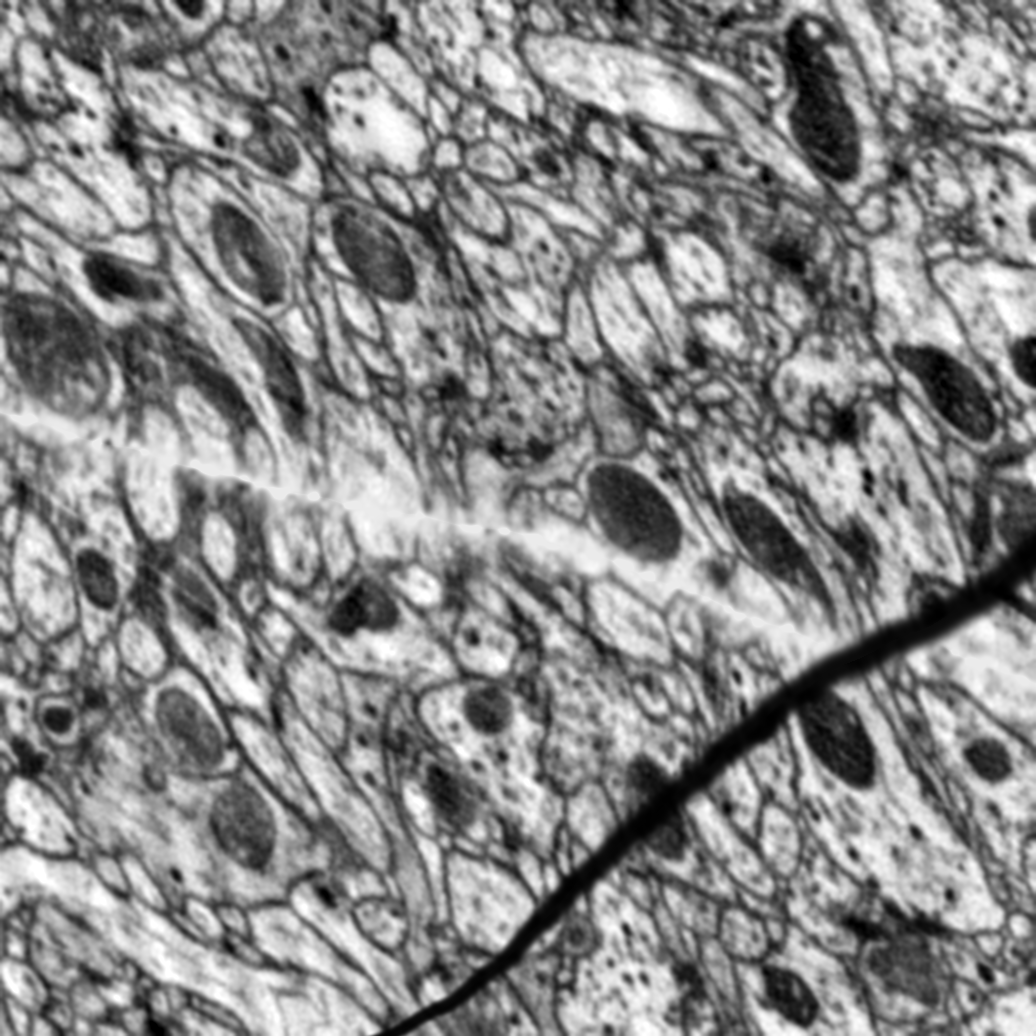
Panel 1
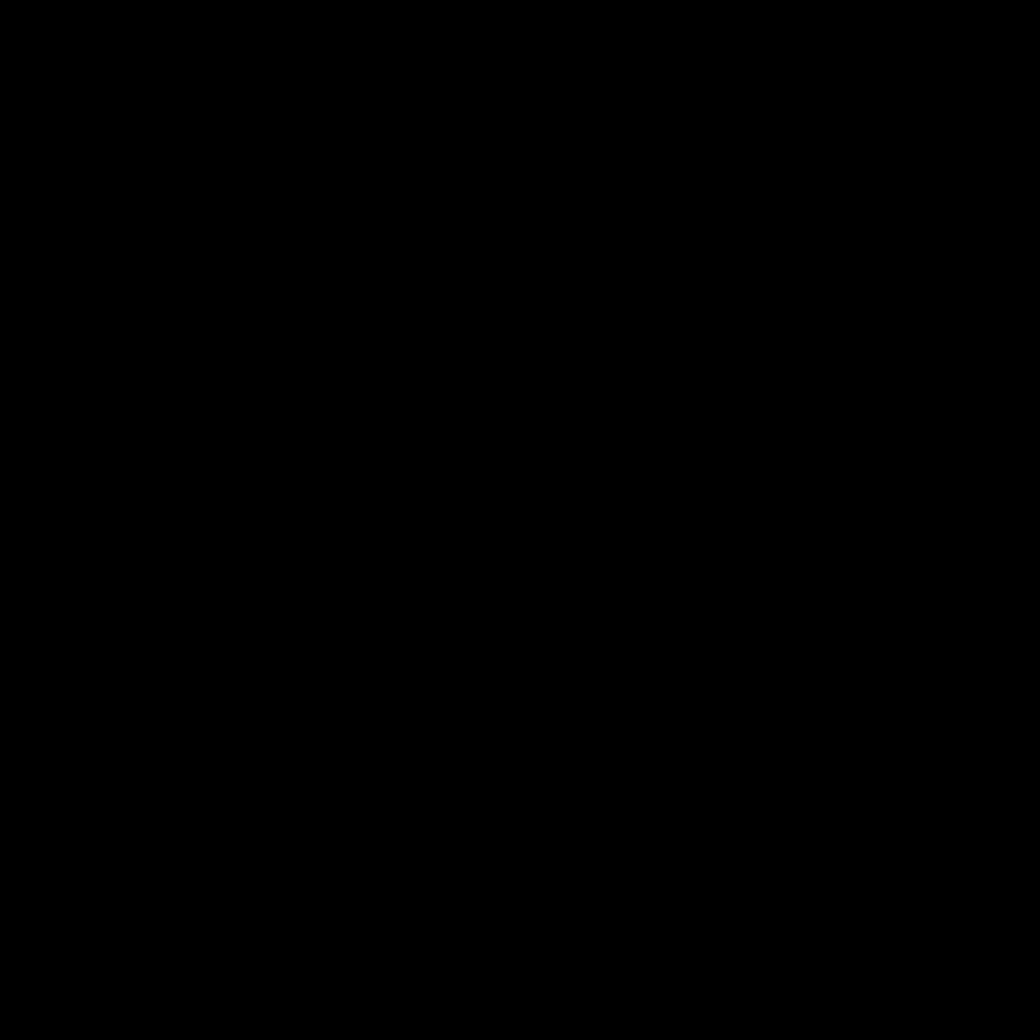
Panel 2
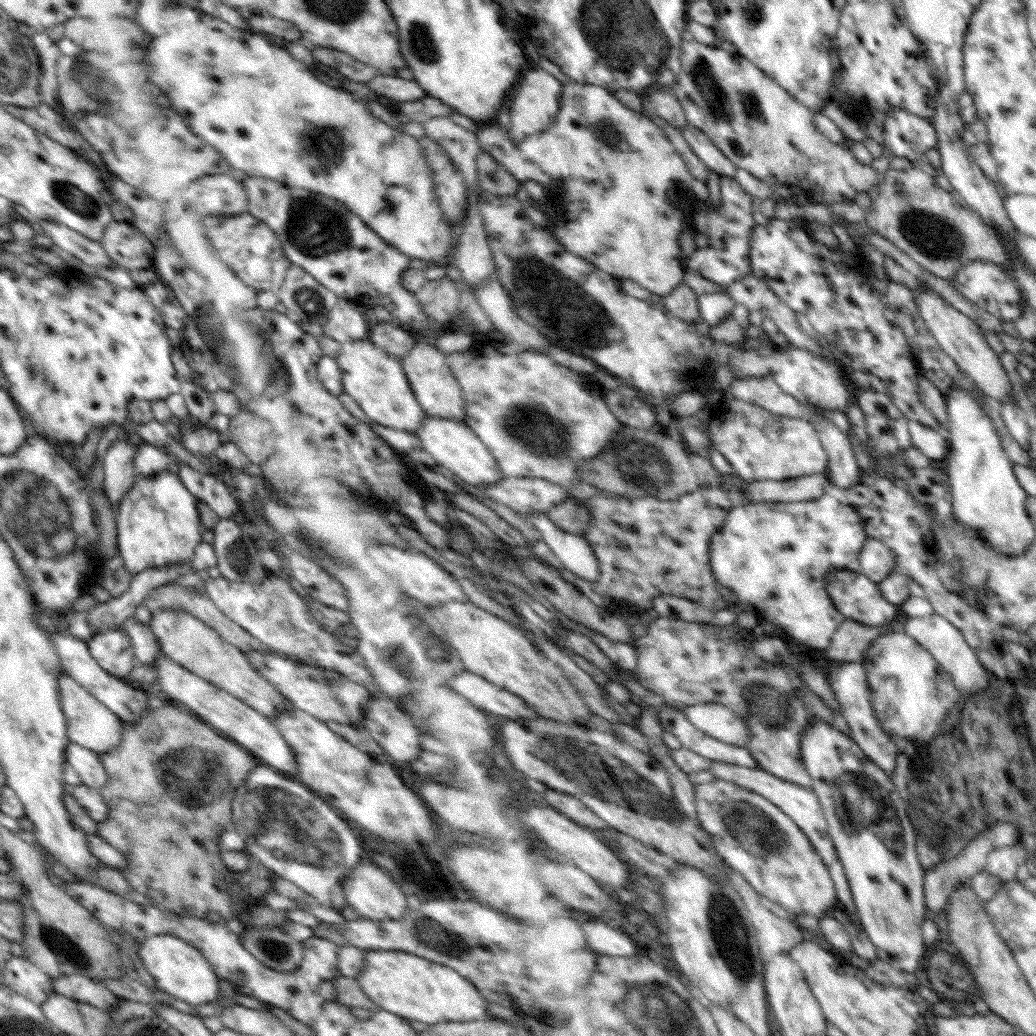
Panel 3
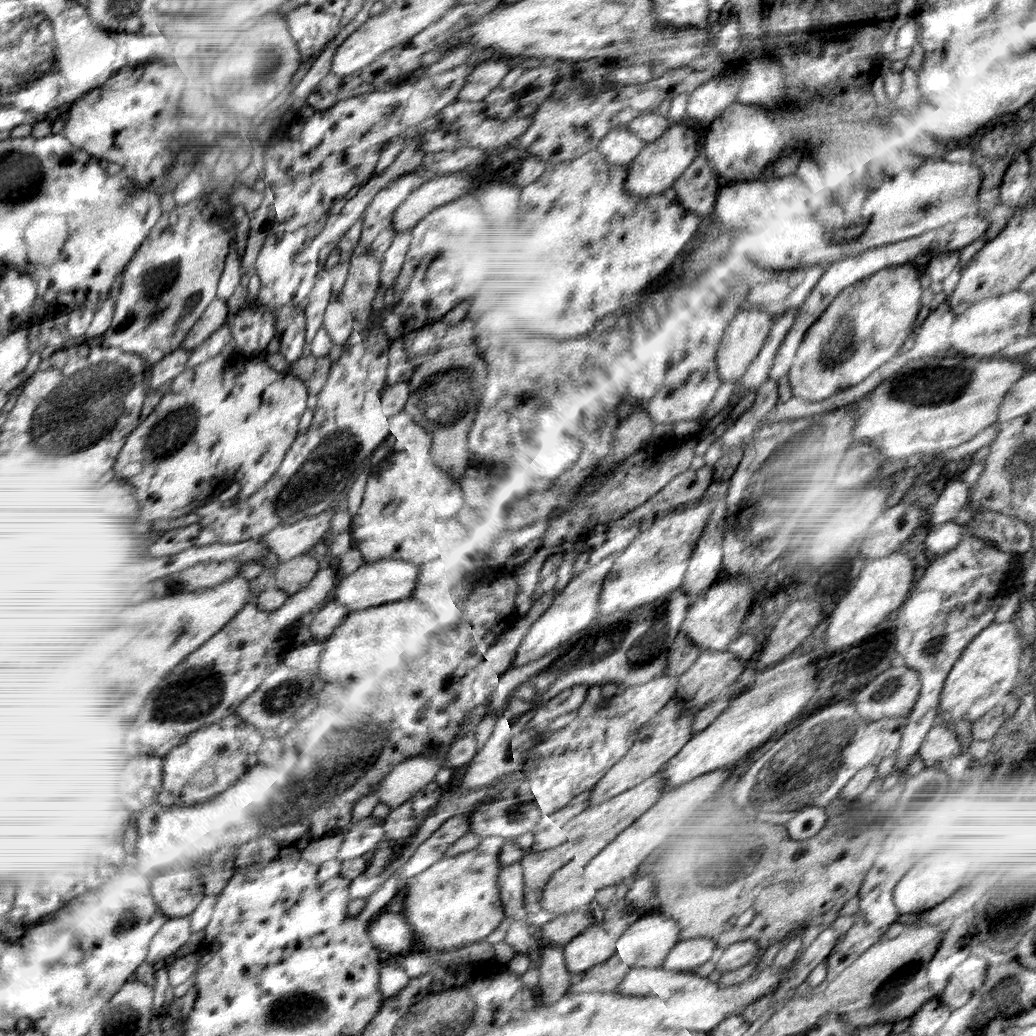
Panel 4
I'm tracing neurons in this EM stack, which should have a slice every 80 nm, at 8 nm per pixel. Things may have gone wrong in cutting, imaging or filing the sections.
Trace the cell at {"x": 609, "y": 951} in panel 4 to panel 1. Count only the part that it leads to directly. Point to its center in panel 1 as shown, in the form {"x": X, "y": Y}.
{"x": 384, "y": 922}

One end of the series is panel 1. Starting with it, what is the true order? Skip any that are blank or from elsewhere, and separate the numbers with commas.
1, 3, 4

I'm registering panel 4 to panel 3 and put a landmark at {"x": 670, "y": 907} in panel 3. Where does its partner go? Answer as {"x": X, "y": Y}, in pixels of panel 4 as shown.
{"x": 913, "y": 442}

